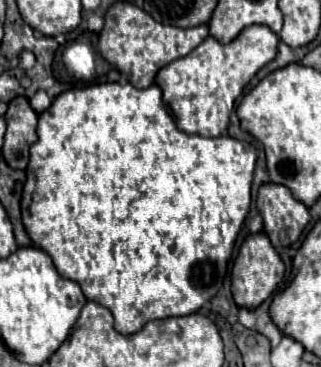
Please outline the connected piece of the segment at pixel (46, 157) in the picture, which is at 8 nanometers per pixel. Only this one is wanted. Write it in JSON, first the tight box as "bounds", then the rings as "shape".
{"bounds":[22,82,256,334],"shape":[[[118,82],[66,90],[56,96],[52,106],[38,116],[38,140],[30,146],[30,164],[26,168],[26,184],[22,194],[22,222],[34,246],[50,254],[60,276],[78,282],[88,300],[106,306],[112,312],[114,328],[120,334],[136,334],[150,320],[188,316],[198,312],[202,304],[220,290],[220,280],[226,274],[236,236],[250,210],[250,184],[254,176],[254,164],[256,152],[244,142],[238,142],[230,136],[202,138],[178,130],[166,104],[162,102],[162,90],[156,84],[144,90],[138,90],[132,84]]]}

